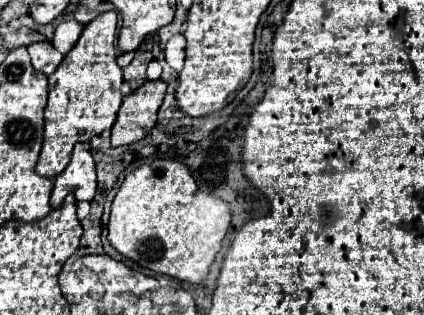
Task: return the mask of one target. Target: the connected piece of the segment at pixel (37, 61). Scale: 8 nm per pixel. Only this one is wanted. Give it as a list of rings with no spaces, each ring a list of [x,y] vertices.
[[[48,40],[30,44],[28,52],[30,52],[30,58],[32,58],[32,66],[38,72],[46,74],[46,76],[50,76],[58,68],[58,64],[62,62],[62,58],[64,58]]]

